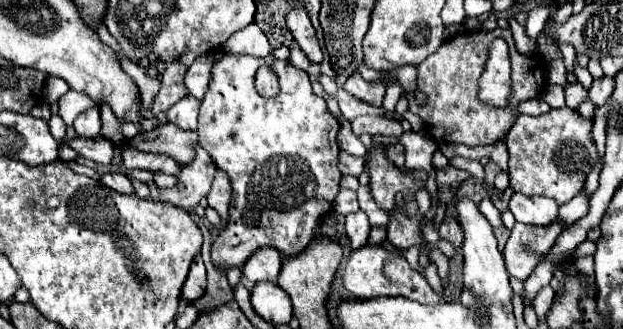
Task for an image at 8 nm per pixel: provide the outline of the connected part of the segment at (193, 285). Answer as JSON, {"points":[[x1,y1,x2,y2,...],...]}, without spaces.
{"points":[[196,256,194,264,190,266,190,274,184,282,182,298,186,302,194,302,204,294,204,290,206,290,206,268,204,268,204,262,202,262,202,256]]}

